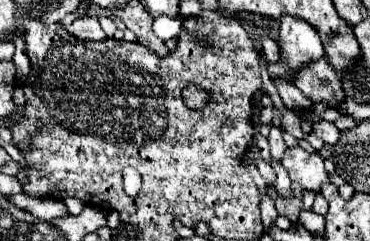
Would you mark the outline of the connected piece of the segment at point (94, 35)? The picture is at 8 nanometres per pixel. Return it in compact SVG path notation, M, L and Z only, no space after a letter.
M95 17L77 19L71 25L67 25L67 31L81 41L101 41L101 39L105 39L105 31L101 29L101 25Z

